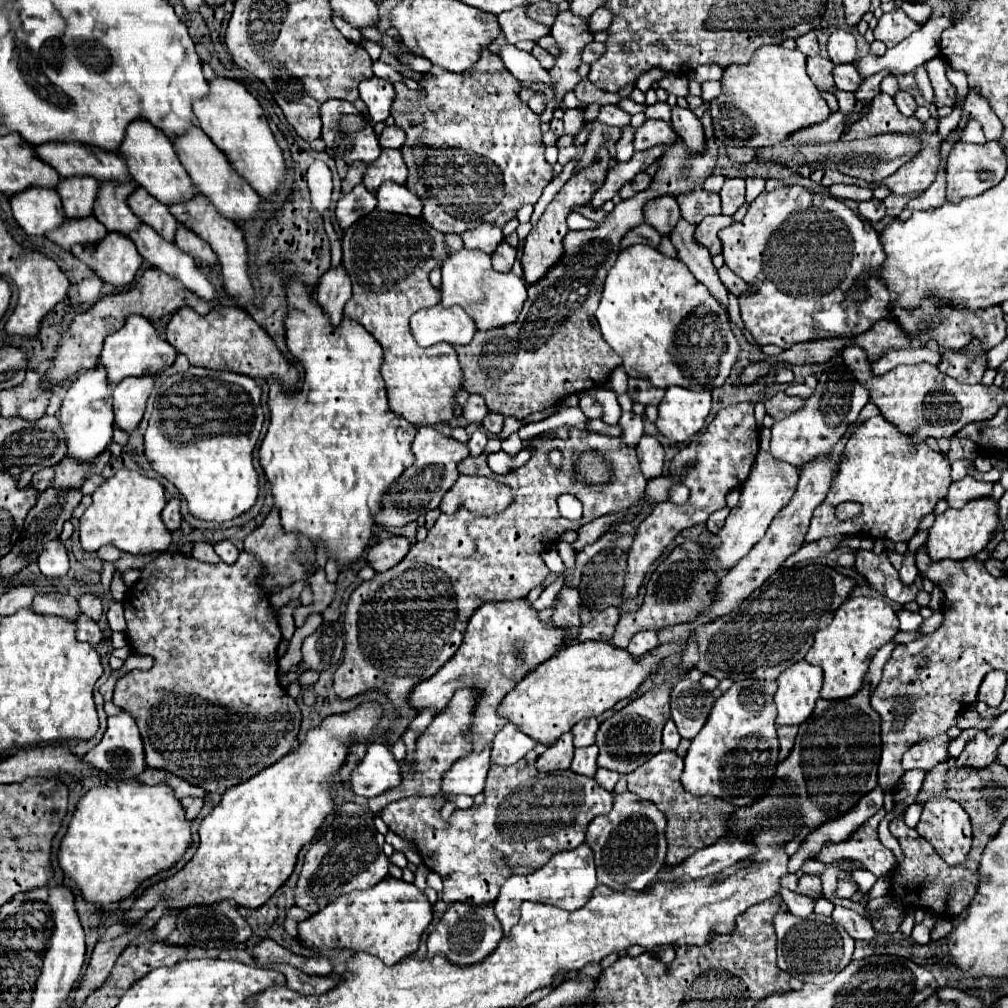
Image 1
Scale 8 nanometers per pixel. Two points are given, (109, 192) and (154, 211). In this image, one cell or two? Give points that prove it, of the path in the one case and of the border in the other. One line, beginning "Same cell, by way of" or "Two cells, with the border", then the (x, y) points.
Two cells, with the border (138, 186), (129, 197), (128, 204), (131, 207), (131, 211), (142, 221), (142, 224)

